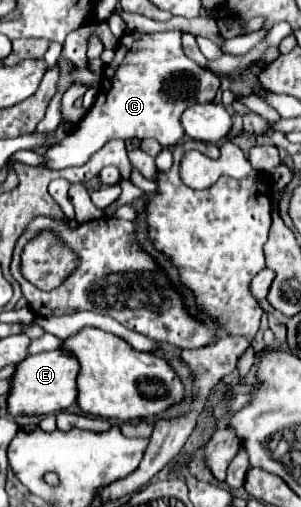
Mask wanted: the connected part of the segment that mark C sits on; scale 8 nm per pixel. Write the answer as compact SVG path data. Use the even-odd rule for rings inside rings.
M179 29L159 33L125 33L117 43L115 59L103 71L95 105L75 125L73 133L65 135L57 147L51 147L47 151L45 167L59 171L65 167L83 165L111 139L151 137L157 139L163 147L175 147L183 137L179 123L183 109L195 103L213 101L219 89L219 77L215 73L201 69L195 61L185 57L181 35L183 33Z

